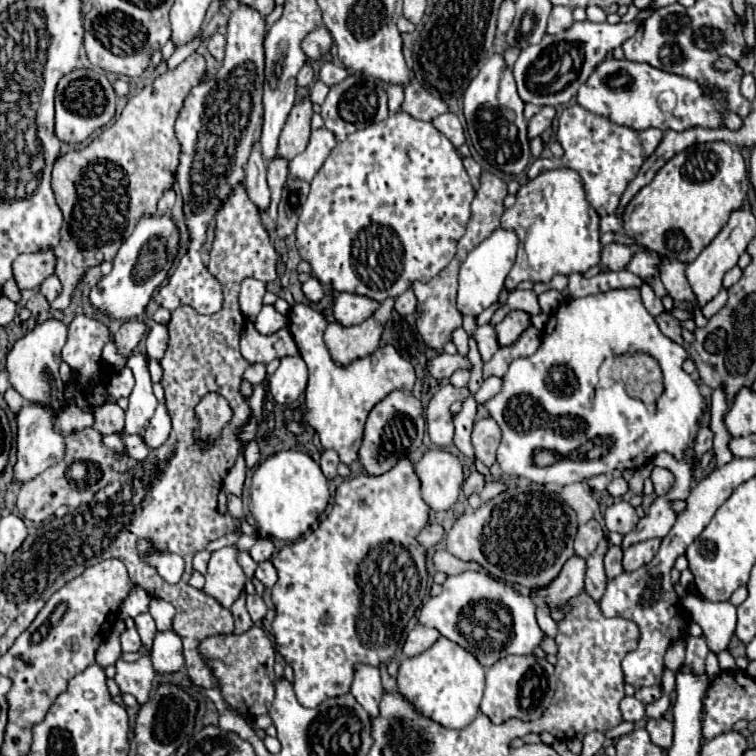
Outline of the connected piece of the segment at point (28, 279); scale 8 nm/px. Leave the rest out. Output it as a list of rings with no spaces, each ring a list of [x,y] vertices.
[[[54,249],[38,251],[38,253],[24,253],[14,261],[14,279],[18,287],[24,289],[34,289],[40,287],[40,283],[54,275],[56,269],[56,255]]]

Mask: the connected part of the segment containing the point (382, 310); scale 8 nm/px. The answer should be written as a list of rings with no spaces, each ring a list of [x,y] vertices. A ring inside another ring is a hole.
[[[394,299],[382,301],[378,311],[358,327],[342,327],[338,323],[330,323],[324,331],[324,343],[332,355],[332,361],[338,367],[346,367],[356,359],[372,355],[380,345],[380,335],[386,321],[390,319],[392,307]]]

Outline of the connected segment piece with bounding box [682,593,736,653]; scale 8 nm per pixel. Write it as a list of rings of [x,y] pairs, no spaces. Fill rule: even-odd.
[[[686,593],[682,607],[686,615],[702,627],[710,651],[718,653],[728,647],[736,627],[736,607],[732,603],[712,603],[696,593]]]

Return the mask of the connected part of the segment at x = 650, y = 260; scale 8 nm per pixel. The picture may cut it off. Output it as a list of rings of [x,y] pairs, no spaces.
[[[636,251],[626,269],[646,281],[646,279],[650,279],[650,275],[658,277],[658,259],[660,259],[660,257],[658,257],[656,253]]]

